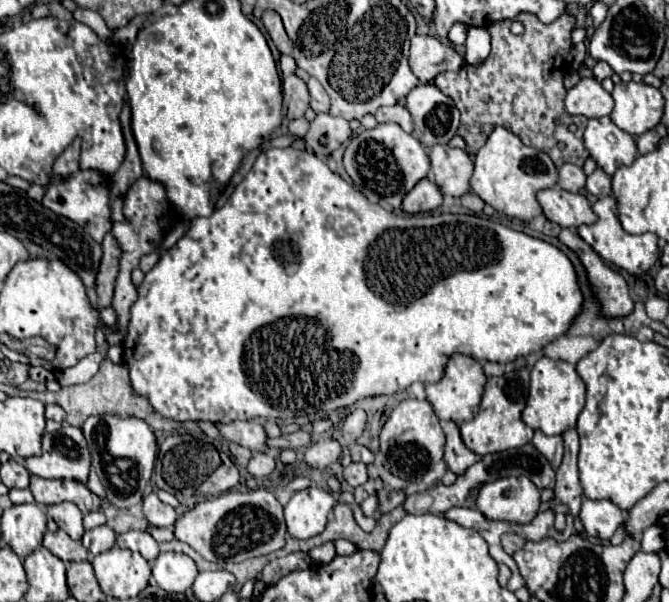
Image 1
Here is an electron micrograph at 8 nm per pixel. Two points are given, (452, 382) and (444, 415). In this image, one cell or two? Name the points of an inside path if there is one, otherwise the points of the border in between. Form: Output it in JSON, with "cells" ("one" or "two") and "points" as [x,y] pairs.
{"cells":"one","points":[[446,396]]}

